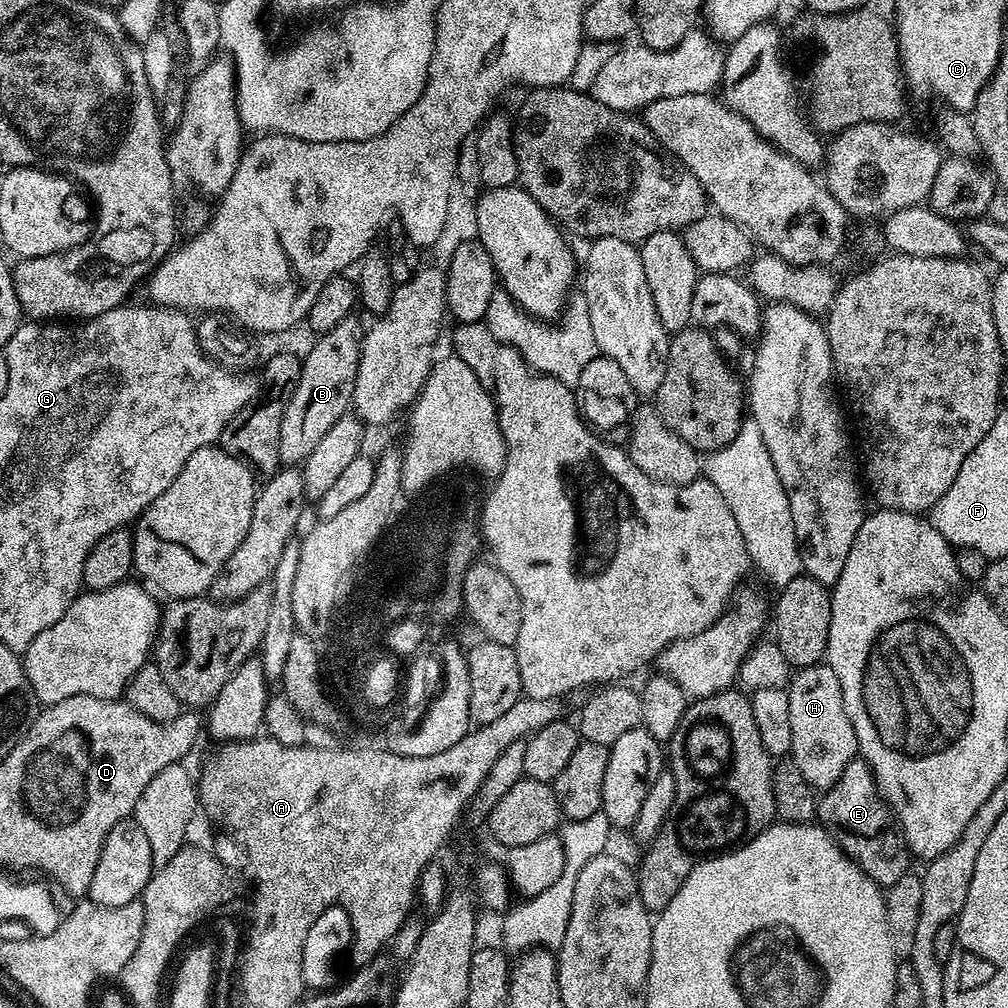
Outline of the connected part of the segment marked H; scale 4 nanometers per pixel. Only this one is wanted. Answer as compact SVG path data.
M821 662L799 669L786 689L790 698L790 734L792 751L790 759L802 770L802 778L817 790L827 790L842 778L842 770L857 759L860 747L854 726L842 702L842 686L838 674Z

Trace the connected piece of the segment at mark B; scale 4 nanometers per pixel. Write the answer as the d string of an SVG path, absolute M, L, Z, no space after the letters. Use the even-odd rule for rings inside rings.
M353 314L342 318L342 322L338 322L338 326L334 326L334 330L317 335L315 337L316 345L308 353L303 353L298 386L282 414L282 434L278 438L278 454L281 465L303 465L310 450L314 450L314 446L318 446L318 441L326 435L326 430L330 430L330 426L334 426L334 422L338 422L338 418L342 418L352 408L354 378L358 378L358 358L366 331L366 324L363 324L358 316Z

